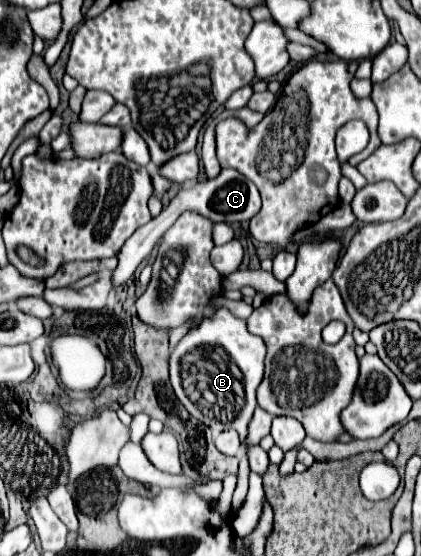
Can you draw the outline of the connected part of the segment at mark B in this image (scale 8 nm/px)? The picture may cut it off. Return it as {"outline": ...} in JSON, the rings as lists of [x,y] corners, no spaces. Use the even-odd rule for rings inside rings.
{"outline":[[[219,308],[213,318],[203,320],[197,330],[185,334],[169,356],[169,370],[179,372],[177,376],[171,376],[171,384],[179,394],[183,406],[189,410],[191,416],[203,420],[213,430],[235,428],[241,436],[241,448],[247,453],[251,470],[259,476],[267,472],[268,455],[260,445],[246,448],[244,441],[247,424],[257,406],[255,390],[263,380],[263,358],[263,340],[249,334],[245,320],[235,318],[227,308]]]}

